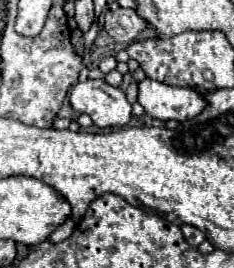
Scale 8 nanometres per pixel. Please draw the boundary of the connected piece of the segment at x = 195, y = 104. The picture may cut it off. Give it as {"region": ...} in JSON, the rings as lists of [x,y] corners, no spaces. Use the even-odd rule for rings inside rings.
{"region":[[[148,77],[138,83],[138,103],[150,117],[162,121],[192,119],[204,109],[200,91],[166,85]]]}

